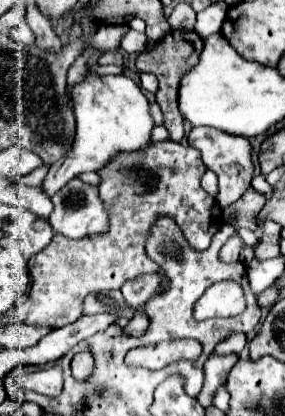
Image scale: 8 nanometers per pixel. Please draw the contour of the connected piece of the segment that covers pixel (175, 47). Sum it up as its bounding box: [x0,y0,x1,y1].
[136,31,202,141]

